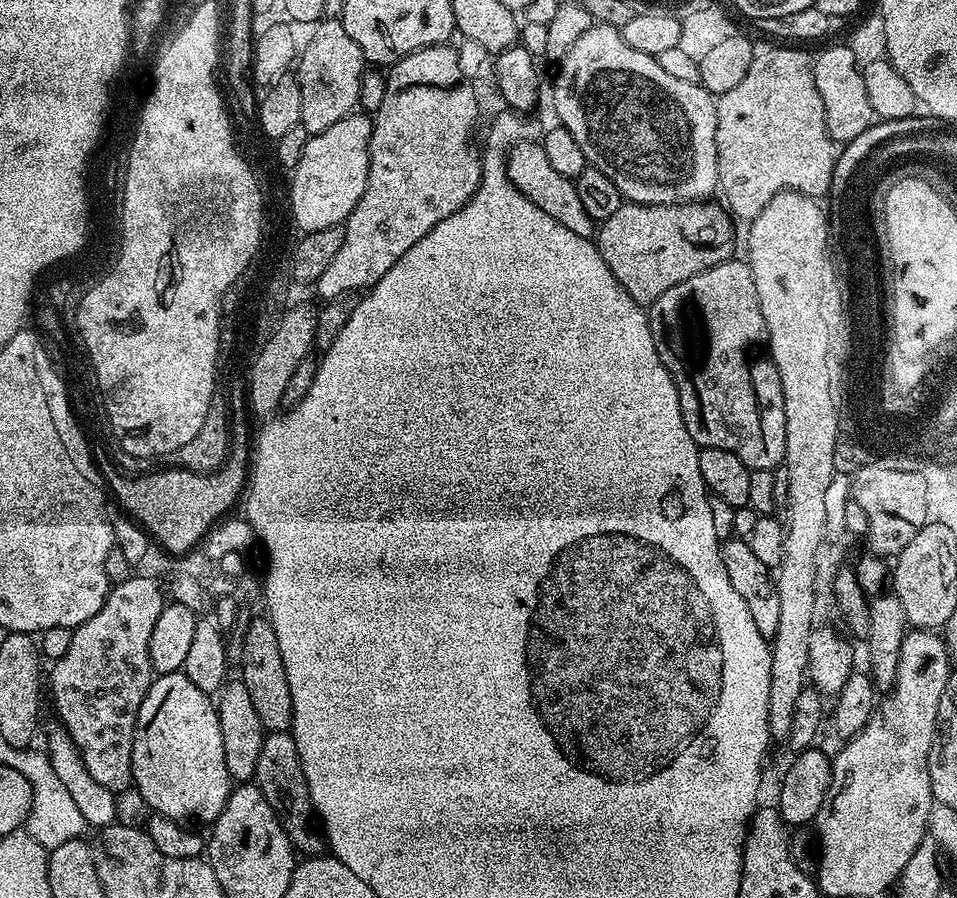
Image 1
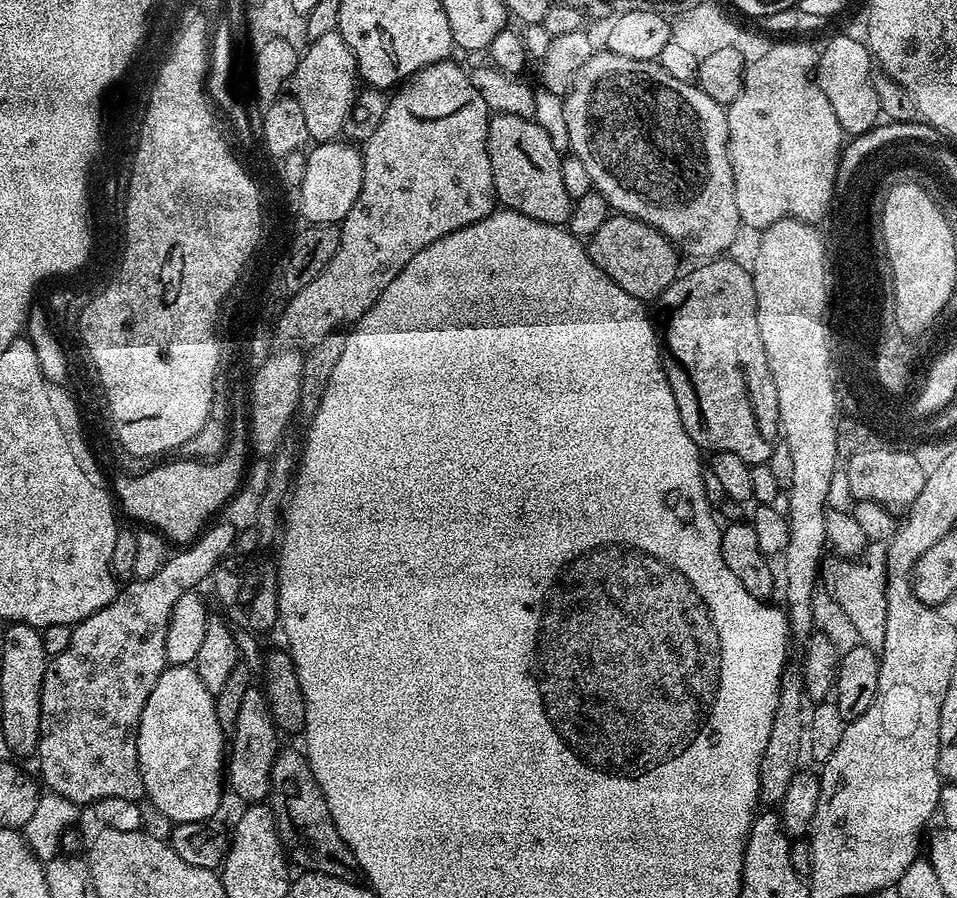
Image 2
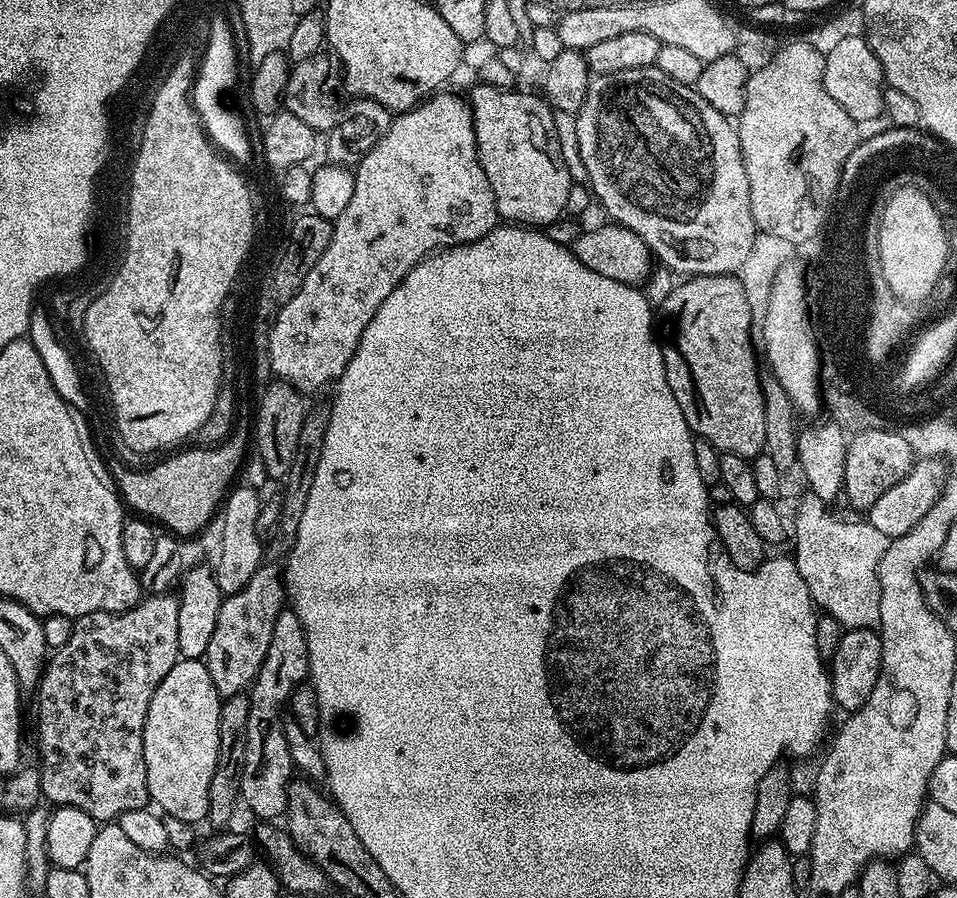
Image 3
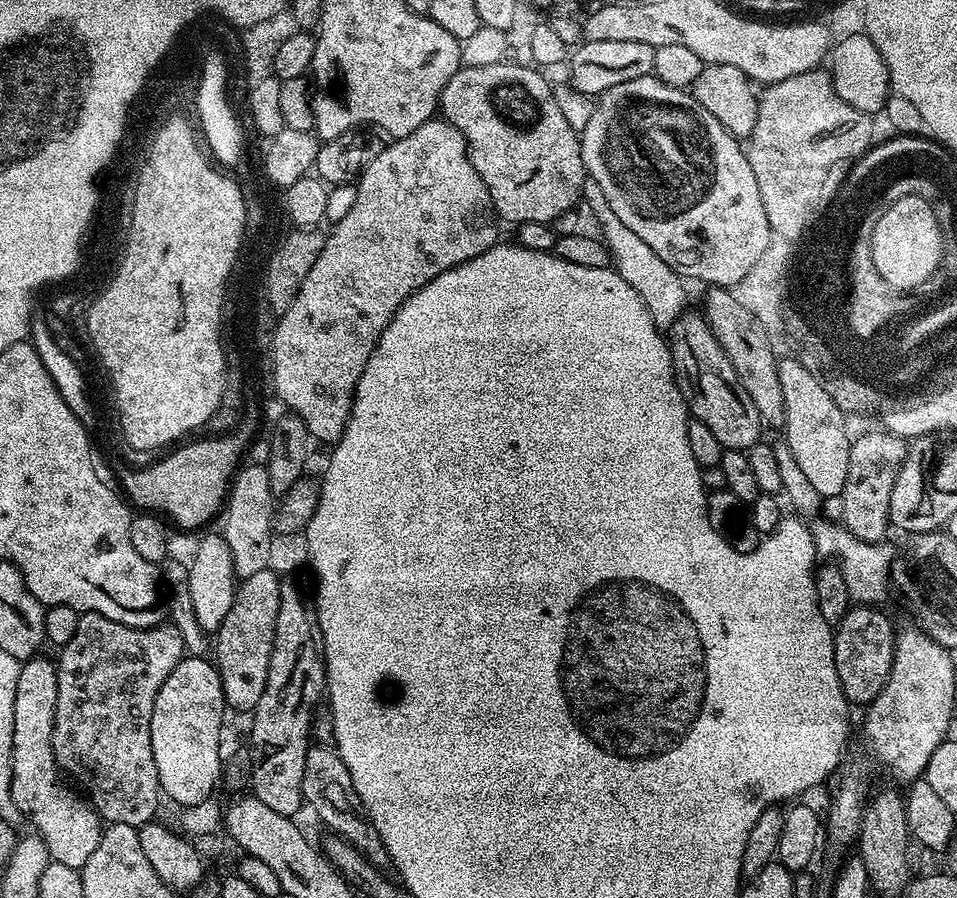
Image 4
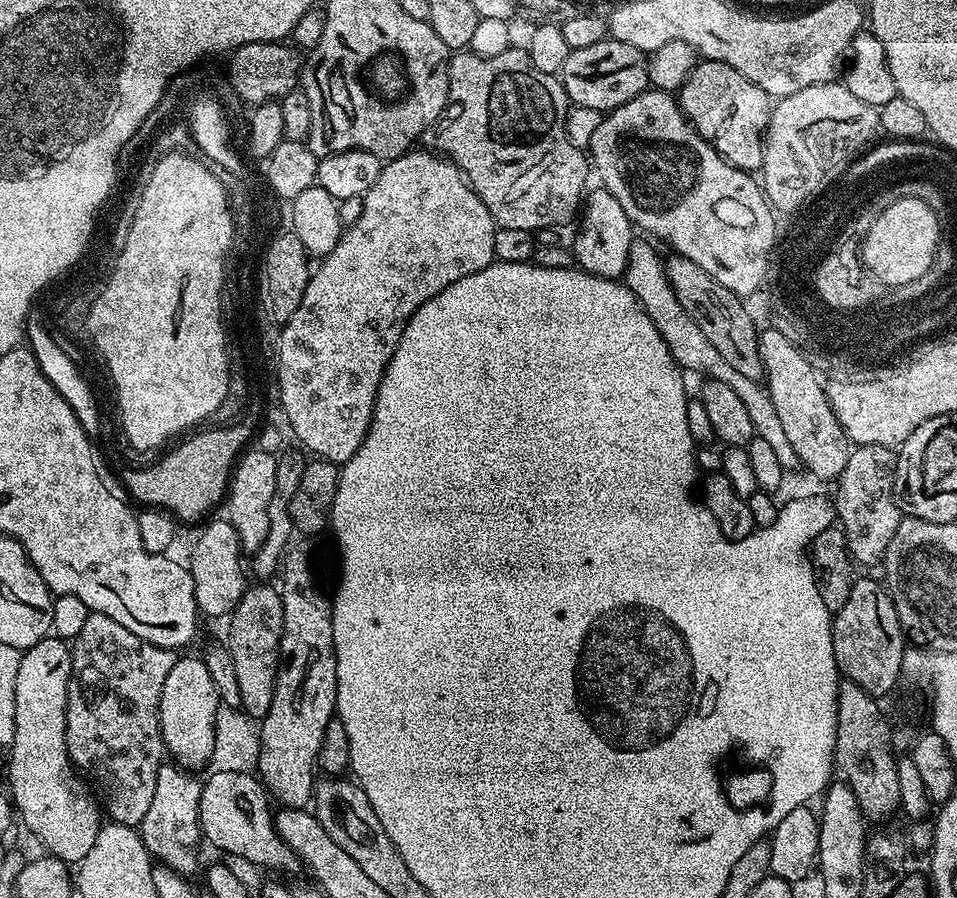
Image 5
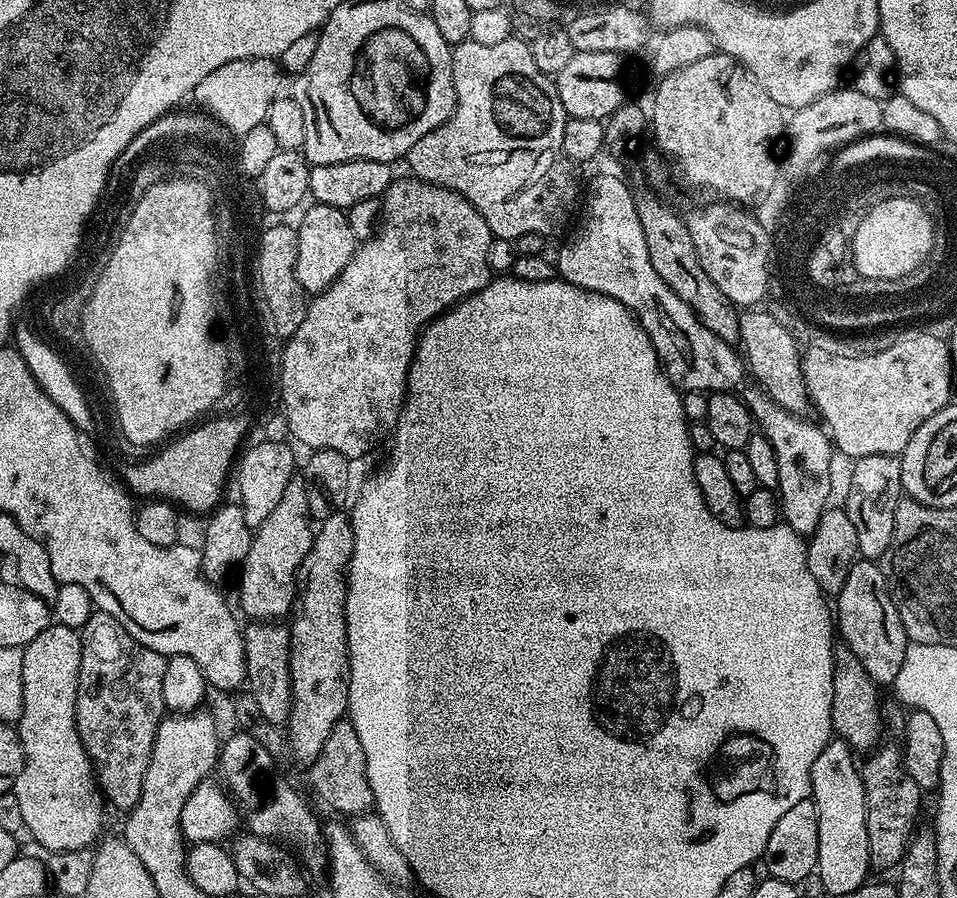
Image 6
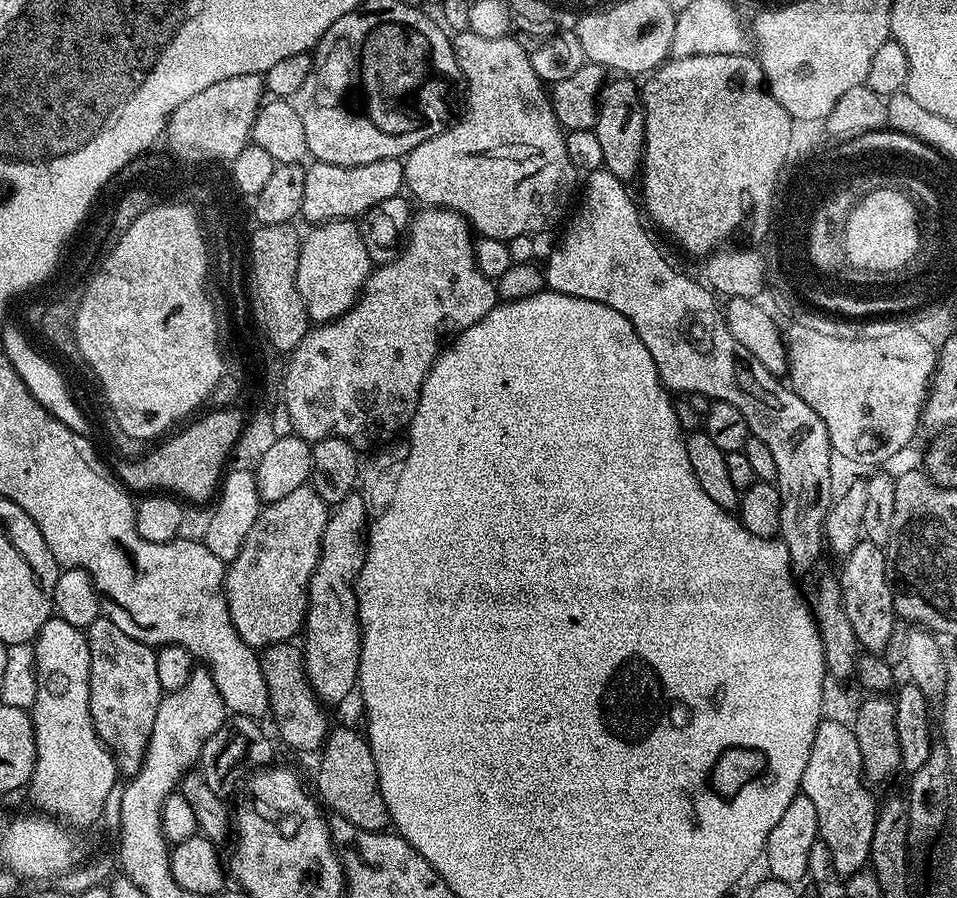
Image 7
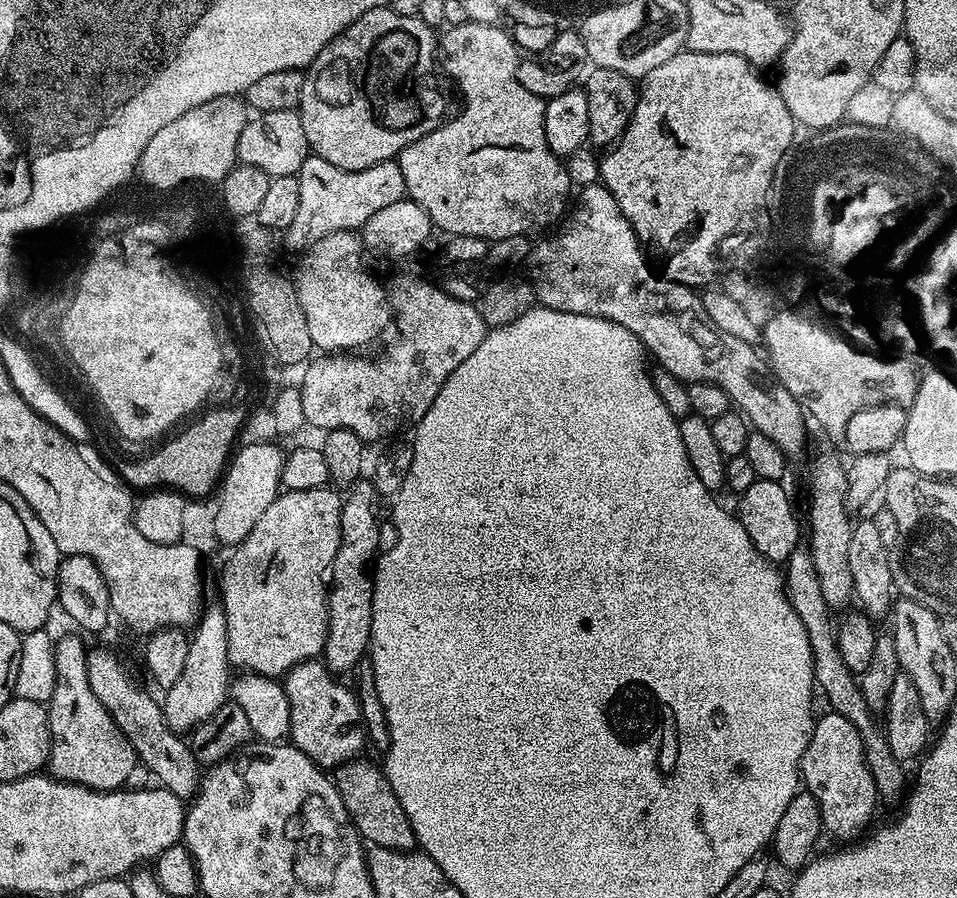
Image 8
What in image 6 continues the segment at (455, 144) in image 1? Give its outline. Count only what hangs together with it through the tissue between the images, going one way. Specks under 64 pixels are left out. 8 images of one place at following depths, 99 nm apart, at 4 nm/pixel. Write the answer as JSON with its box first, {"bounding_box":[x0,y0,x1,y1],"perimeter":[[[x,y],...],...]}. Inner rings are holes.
{"bounding_box":[278,179,494,462],"perimeter":[[[393,179],[391,186],[382,197],[382,211],[376,233],[357,247],[352,260],[346,262],[346,270],[342,270],[338,278],[334,278],[334,282],[326,291],[315,293],[307,301],[308,309],[302,318],[302,326],[294,330],[281,354],[280,375],[285,379],[285,383],[278,389],[278,400],[284,403],[282,411],[288,423],[289,437],[293,441],[296,439],[298,443],[305,444],[308,450],[338,450],[338,454],[342,454],[350,462],[356,462],[359,456],[374,451],[383,440],[385,443],[391,437],[396,421],[400,419],[400,409],[404,406],[408,368],[412,365],[412,355],[416,352],[416,341],[420,333],[437,316],[459,304],[467,296],[472,296],[478,290],[485,288],[490,279],[488,255],[490,242],[494,237],[490,226],[486,226],[486,218],[482,218],[482,214],[474,210],[472,203],[454,190],[444,188],[441,184],[427,184],[425,180],[407,179]]]}

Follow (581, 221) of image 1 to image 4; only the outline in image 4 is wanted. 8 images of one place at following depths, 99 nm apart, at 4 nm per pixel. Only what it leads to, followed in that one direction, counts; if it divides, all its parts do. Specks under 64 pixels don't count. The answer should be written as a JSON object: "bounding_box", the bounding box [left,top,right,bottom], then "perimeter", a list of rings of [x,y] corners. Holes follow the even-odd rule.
{"bounding_box":[439,62,586,226],"perimeter":[[[513,62],[469,68],[461,66],[454,78],[446,82],[440,95],[439,111],[443,119],[462,134],[470,162],[474,162],[478,178],[486,182],[486,190],[490,190],[497,217],[501,221],[509,220],[512,226],[526,222],[551,224],[554,218],[573,211],[582,200],[586,173],[580,153],[580,138],[570,122],[562,118],[553,85],[548,85],[543,75],[547,76],[535,67]]]}

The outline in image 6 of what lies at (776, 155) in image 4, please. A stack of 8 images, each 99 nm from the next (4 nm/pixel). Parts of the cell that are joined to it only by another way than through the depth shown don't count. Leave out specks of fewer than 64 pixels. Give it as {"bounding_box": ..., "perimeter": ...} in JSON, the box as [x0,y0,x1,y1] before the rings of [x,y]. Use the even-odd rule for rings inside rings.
{"bounding_box":[782,86,881,178],"perimeter":[[[841,86],[830,94],[810,102],[810,106],[795,109],[786,124],[788,157],[782,164],[786,172],[792,174],[802,171],[810,178],[816,178],[825,171],[830,157],[840,151],[844,145],[869,137],[881,131],[881,101],[869,98],[867,94],[858,94],[854,86]]]}

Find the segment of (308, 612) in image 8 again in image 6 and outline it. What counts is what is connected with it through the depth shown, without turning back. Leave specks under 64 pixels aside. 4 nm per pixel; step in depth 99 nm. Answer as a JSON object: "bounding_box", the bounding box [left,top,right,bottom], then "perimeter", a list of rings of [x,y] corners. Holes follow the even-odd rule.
{"bounding_box":[239,478,314,622],"perimeter":[[[293,478],[279,499],[278,506],[252,533],[250,550],[239,565],[240,608],[252,622],[276,622],[291,613],[296,603],[296,571],[312,545],[314,521],[306,506],[303,479]]]}

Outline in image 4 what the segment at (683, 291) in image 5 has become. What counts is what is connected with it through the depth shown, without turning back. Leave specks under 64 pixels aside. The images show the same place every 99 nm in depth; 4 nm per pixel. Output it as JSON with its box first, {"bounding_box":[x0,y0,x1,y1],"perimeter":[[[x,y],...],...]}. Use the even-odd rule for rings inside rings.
{"bounding_box":[702,287,786,430],"perimeter":[[[709,287],[704,296],[702,315],[710,326],[714,338],[726,350],[726,358],[730,358],[730,366],[734,366],[734,374],[738,374],[738,382],[742,382],[742,390],[750,394],[750,402],[754,402],[754,410],[758,410],[761,421],[776,430],[783,429],[786,418],[785,399],[782,398],[782,387],[778,370],[780,360],[776,356],[777,345],[769,335],[767,327],[749,310],[734,298],[727,287]]]}

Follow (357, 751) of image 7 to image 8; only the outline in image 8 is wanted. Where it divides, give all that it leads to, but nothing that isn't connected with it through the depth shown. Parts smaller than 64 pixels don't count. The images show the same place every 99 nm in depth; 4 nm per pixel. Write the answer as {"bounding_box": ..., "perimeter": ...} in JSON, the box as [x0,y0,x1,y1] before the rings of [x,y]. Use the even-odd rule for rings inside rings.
{"bounding_box":[334,759,417,852],"perimeter":[[[364,759],[348,760],[334,772],[336,789],[352,819],[352,825],[369,845],[395,852],[413,851],[417,847],[416,835],[410,826],[410,818],[406,818],[402,810],[402,802],[398,802],[398,794],[394,794],[390,782],[384,777],[383,767]]]}

